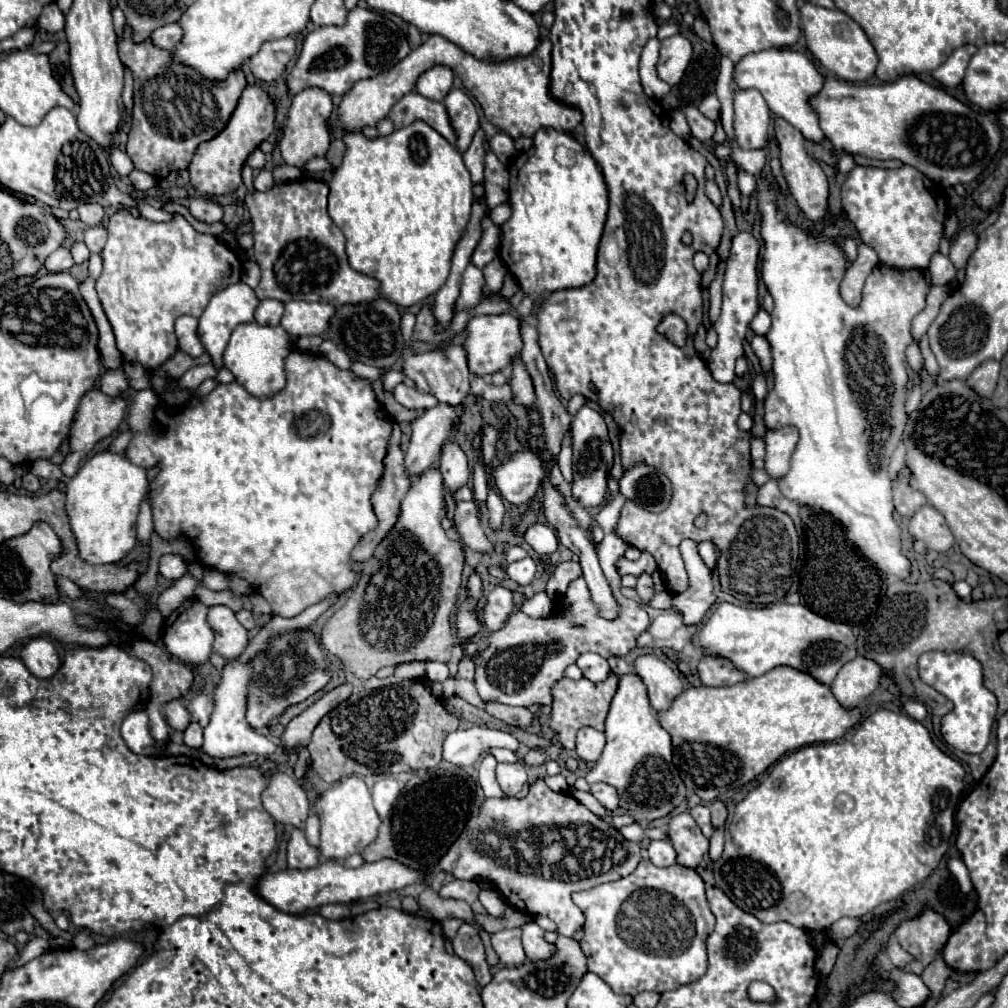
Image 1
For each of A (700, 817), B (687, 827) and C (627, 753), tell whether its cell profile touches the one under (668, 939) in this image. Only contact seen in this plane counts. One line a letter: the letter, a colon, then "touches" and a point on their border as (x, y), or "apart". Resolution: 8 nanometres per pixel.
A: apart
B: touches (685, 867)
C: apart

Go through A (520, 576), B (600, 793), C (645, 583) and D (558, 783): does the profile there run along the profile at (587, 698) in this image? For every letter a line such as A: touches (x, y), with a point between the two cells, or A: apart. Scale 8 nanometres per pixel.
A: apart
B: apart
C: apart
D: apart

